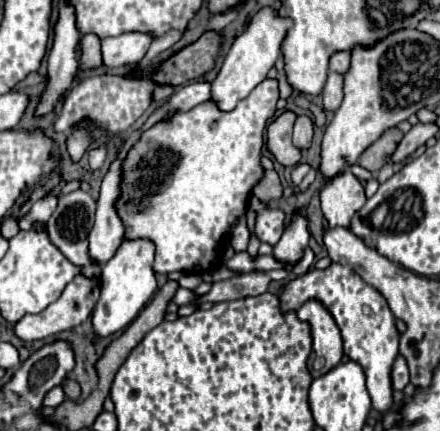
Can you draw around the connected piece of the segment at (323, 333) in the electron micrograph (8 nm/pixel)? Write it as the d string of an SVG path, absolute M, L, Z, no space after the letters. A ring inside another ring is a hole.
M308 300L298 310L298 318L310 322L314 354L324 360L320 374L332 370L342 360L342 336L332 314L320 304L320 300Z

